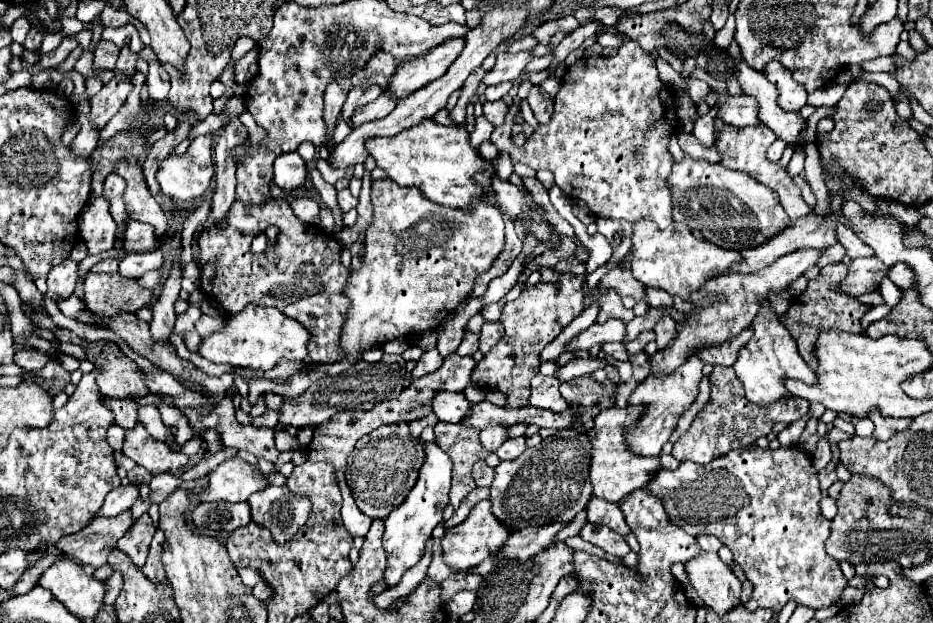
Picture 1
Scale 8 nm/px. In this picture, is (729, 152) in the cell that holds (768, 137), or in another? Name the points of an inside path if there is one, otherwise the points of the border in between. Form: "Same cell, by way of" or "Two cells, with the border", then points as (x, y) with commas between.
Same cell, by way of (749, 151)

